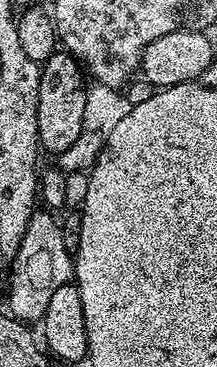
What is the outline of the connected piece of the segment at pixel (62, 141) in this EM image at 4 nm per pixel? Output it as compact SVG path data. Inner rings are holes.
M57 50L40 67L38 82L37 124L40 149L58 156L69 150L86 127L87 84L77 59L66 50Z

